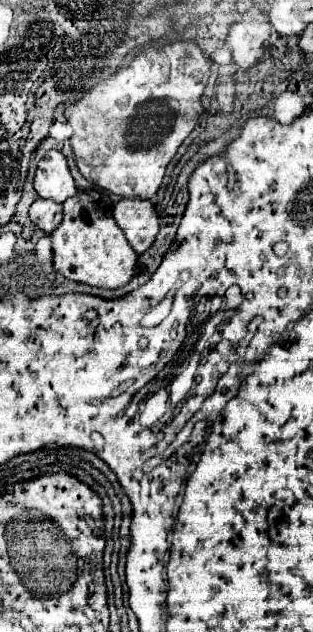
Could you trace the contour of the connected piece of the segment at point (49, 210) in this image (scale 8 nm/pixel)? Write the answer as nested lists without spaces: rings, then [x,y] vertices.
[[[38,198],[32,206],[30,206],[30,220],[44,230],[46,234],[50,234],[60,222],[62,222],[62,204],[54,202],[54,200],[44,200]]]

